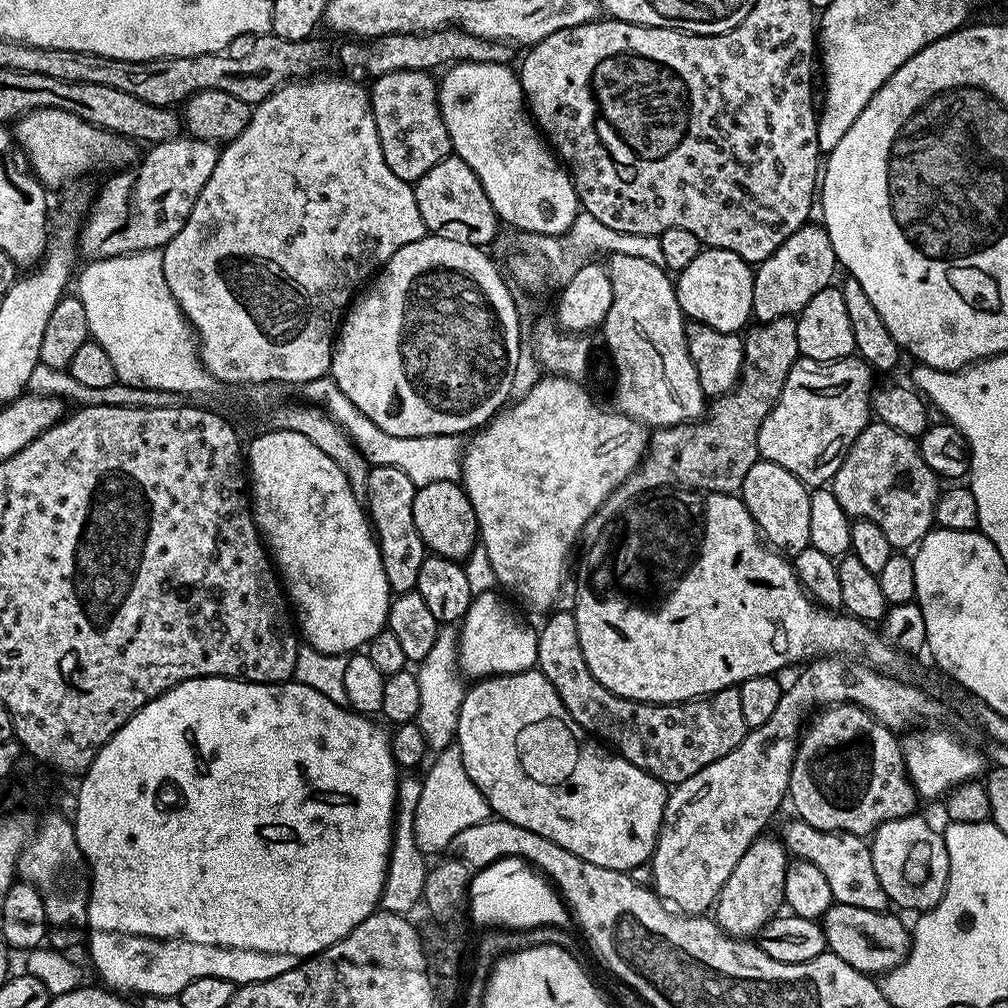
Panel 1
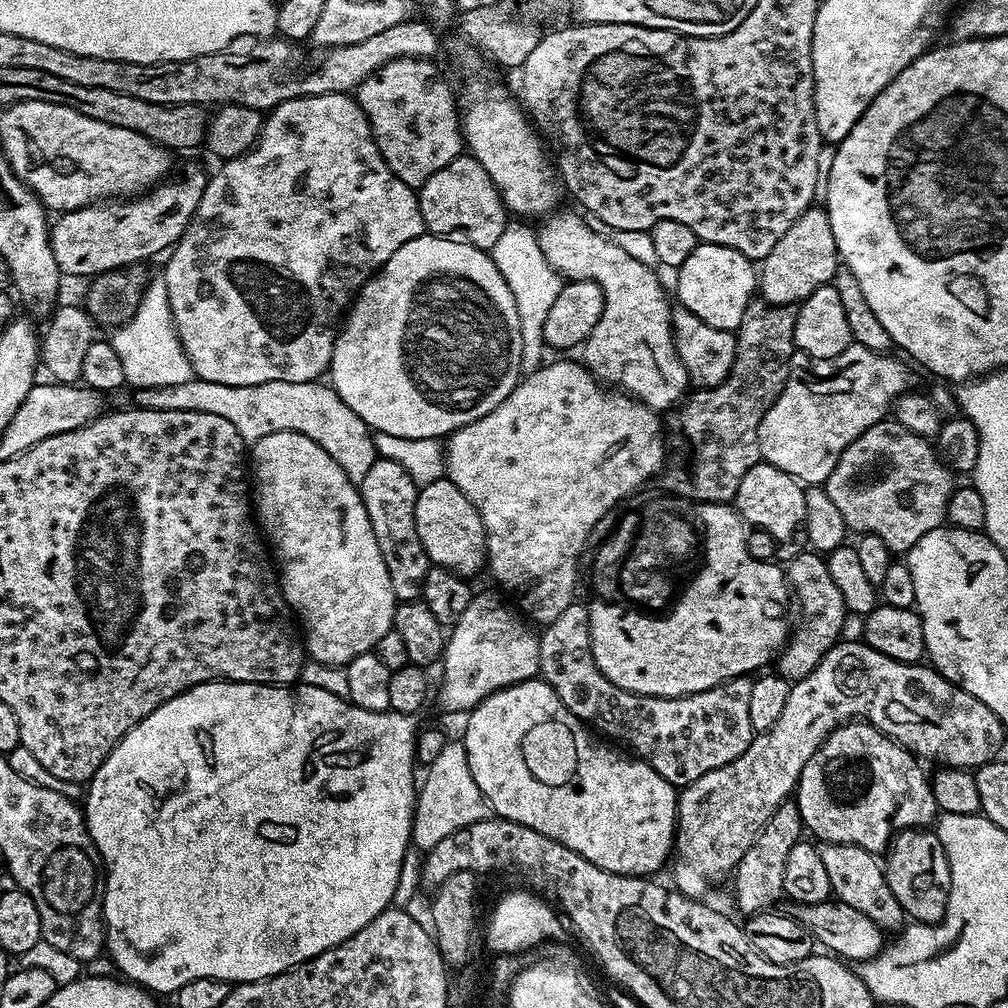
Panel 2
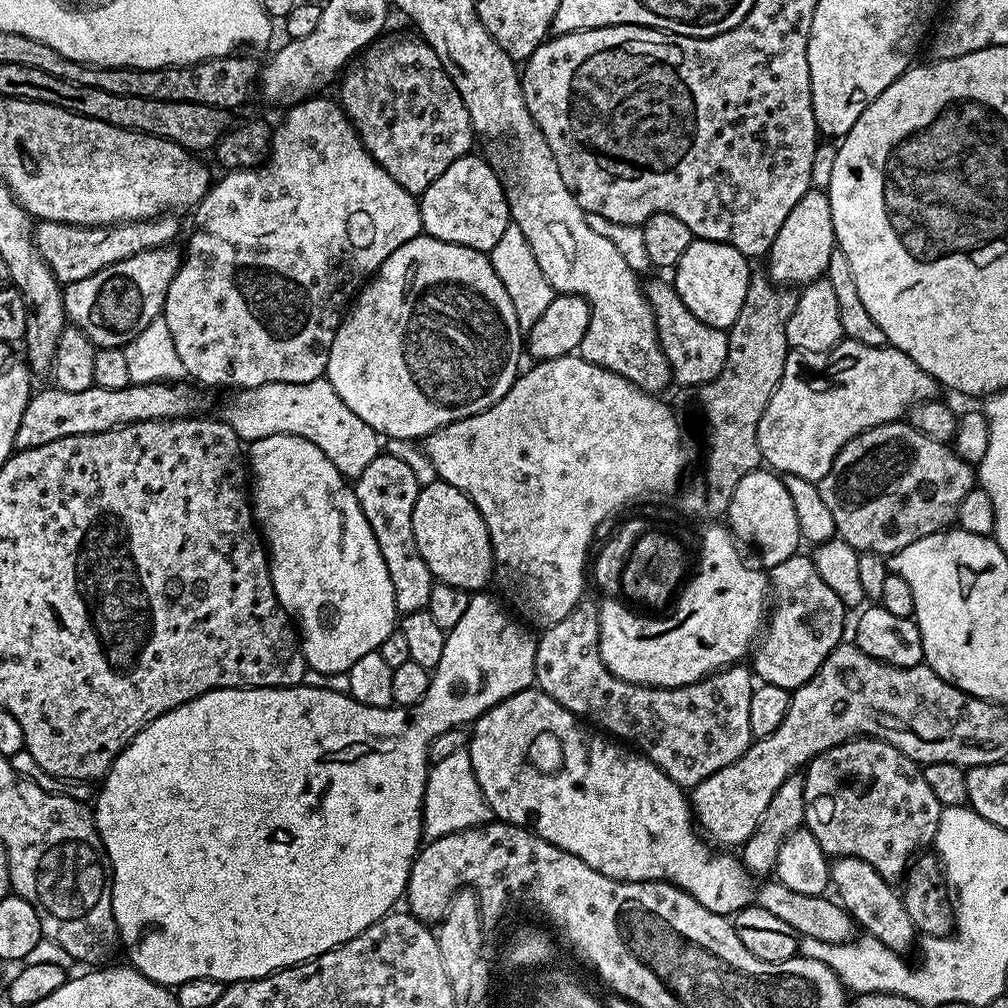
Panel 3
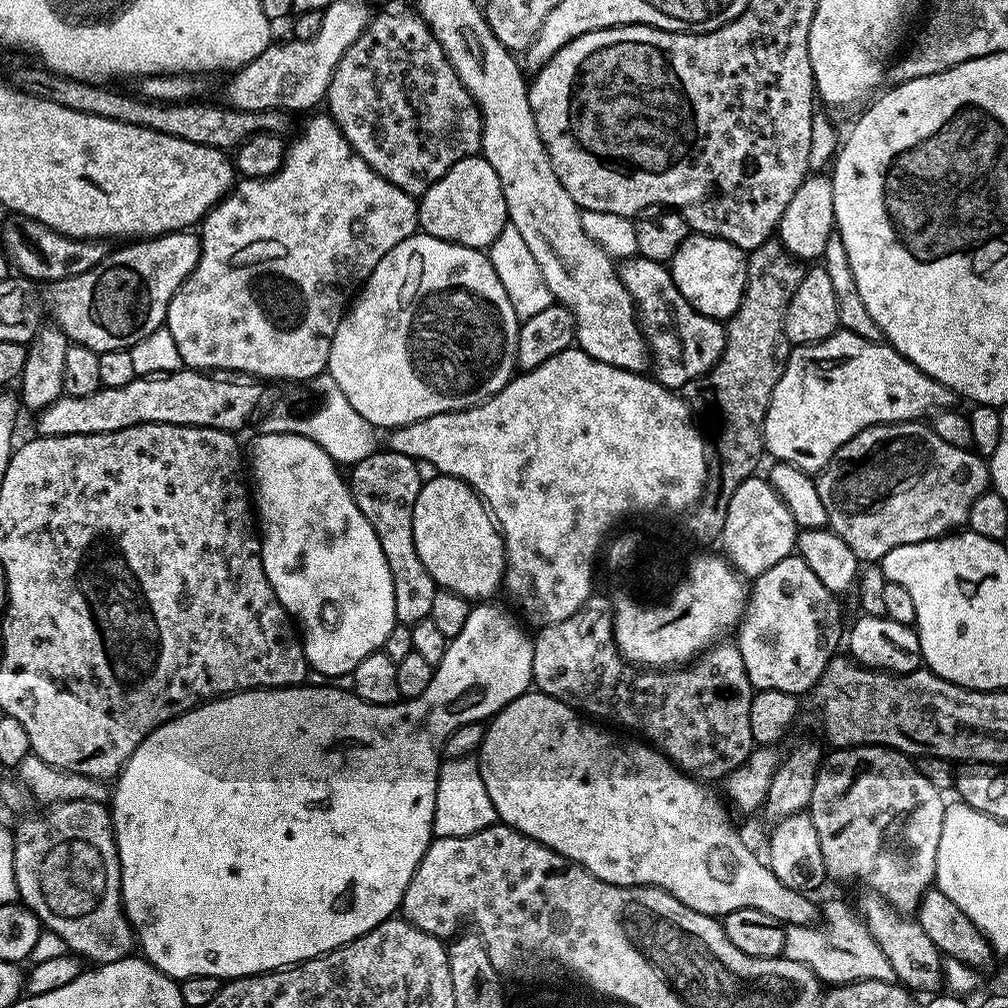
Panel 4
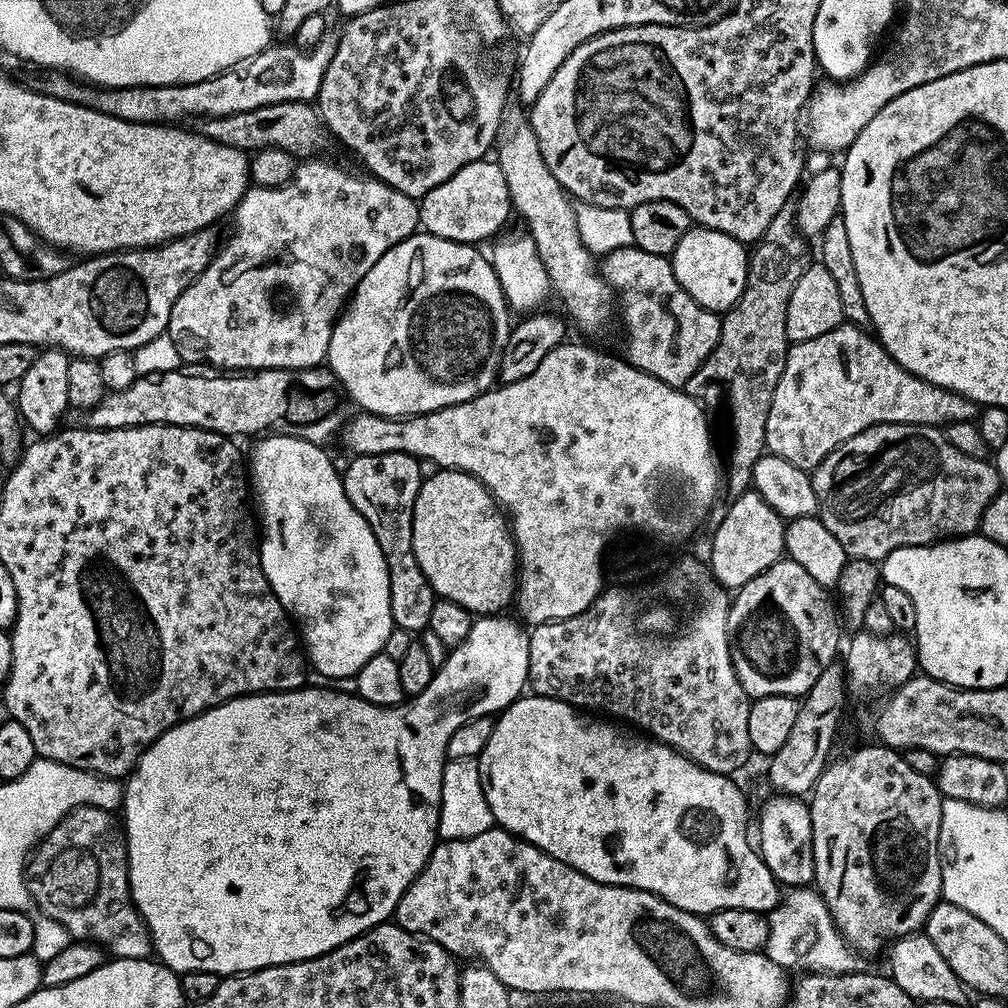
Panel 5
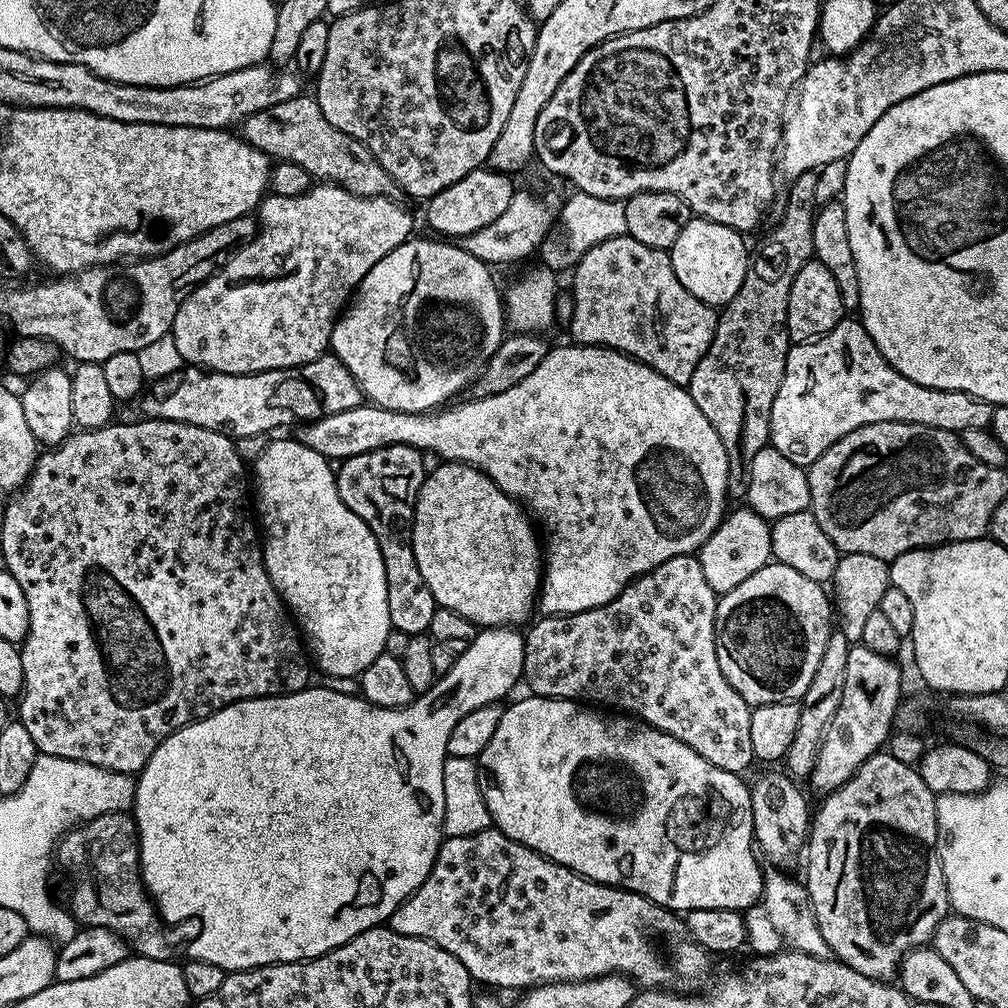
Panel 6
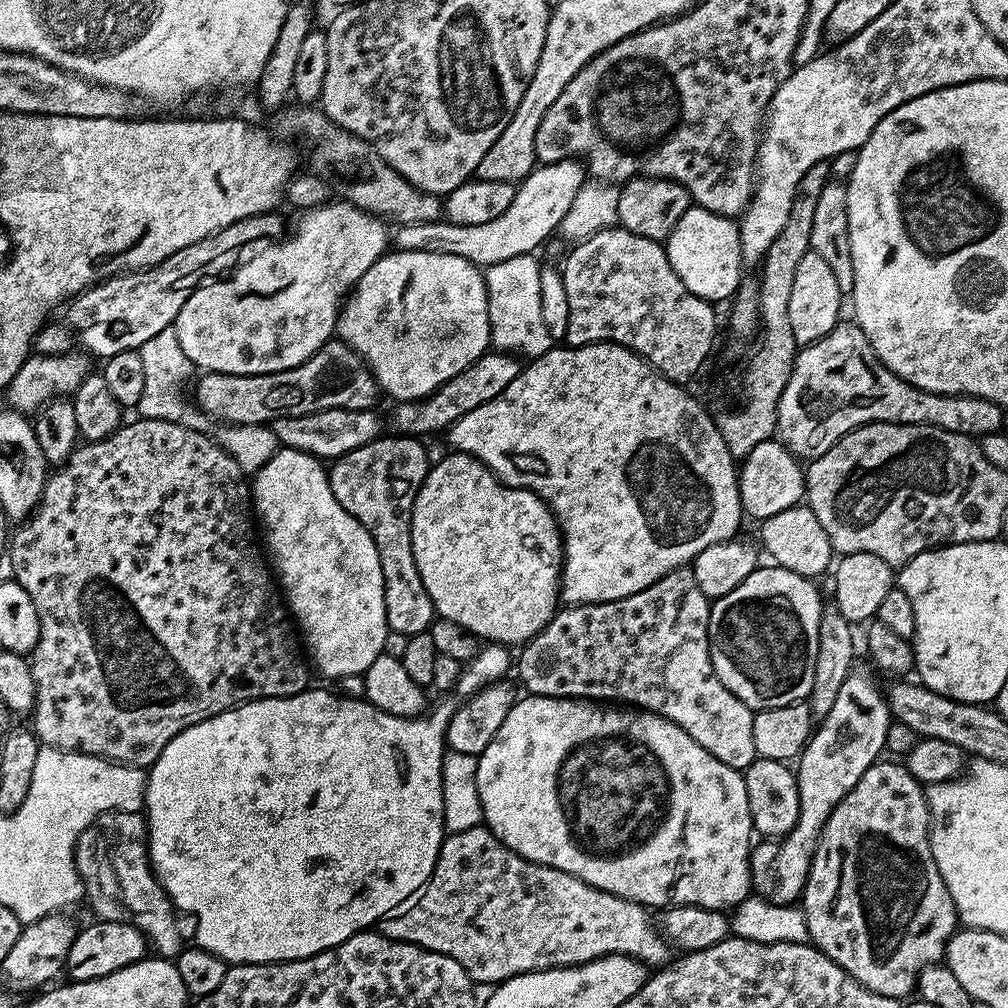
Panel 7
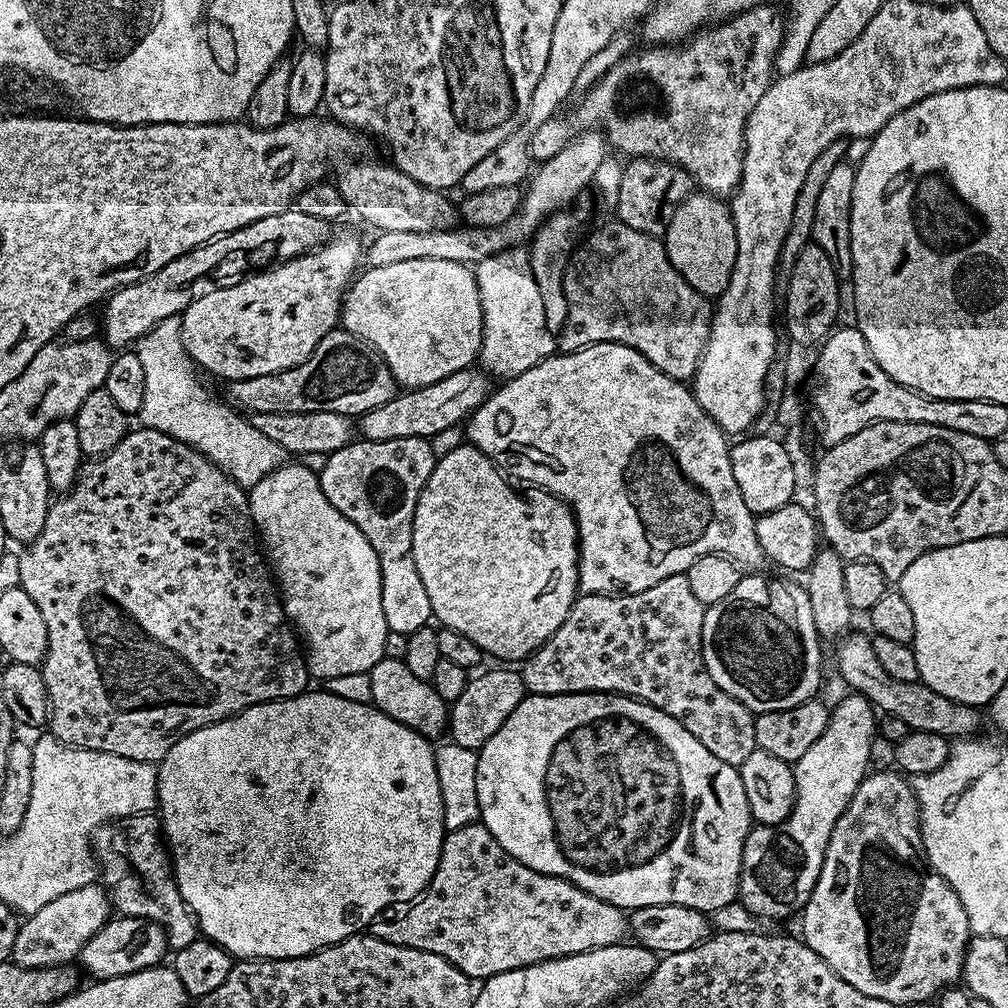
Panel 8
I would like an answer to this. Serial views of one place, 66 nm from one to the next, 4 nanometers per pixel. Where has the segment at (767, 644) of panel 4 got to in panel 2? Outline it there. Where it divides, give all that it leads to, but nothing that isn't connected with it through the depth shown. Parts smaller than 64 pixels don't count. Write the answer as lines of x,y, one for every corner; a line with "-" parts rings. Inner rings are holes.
815,550
807,551
797,551
797,556
786,564
787,583
794,589
794,600
800,603
800,621
797,624
795,621
788,643
778,656
779,675
785,676
789,682
806,678
806,674
818,666
821,658
841,639
844,619
850,616
838,585
834,583
834,578
830,578
827,559

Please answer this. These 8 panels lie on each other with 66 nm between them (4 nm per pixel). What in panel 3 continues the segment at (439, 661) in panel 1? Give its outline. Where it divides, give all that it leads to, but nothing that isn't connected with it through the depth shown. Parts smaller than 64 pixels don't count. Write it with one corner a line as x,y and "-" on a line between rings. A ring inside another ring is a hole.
467,748
454,750
454,754
429,767
422,812
425,841
437,840
446,834
454,834
467,828
477,828
479,824
489,823
492,819
492,808
482,794
482,786
478,786
478,778
474,774
474,766

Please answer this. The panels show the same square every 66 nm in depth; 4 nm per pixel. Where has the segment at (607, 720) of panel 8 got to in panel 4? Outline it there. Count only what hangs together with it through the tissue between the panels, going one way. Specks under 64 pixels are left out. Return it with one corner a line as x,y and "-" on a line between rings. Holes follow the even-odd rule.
535,690
525,692
524,695
518,697
514,702
510,702
502,711
491,717
487,721
484,740
480,743
478,749
478,763
482,774
482,782
486,782
486,794
490,794
490,802
494,802
497,817
503,823
509,824
514,830
534,838
542,846
562,854
566,859
572,860
576,864
581,864
587,872
594,874
602,882
610,882
623,888
635,888
637,886
661,888
674,898
678,898
678,902
682,902
682,906
690,906
690,910
698,910
702,914
717,918
722,918
734,910
753,908
754,910
762,910
762,914
770,914
770,918
787,922
789,925
817,923
816,904
812,901
813,897
806,892
790,890
790,886
778,882
778,878
772,873
767,863
761,857
759,860
748,849
747,842
740,837
739,830
732,825
732,820
728,817
729,809
719,795
717,795
718,797
711,796
704,789
707,787
701,781
677,768
664,753
656,751
647,743
644,743
645,745
624,745
622,741
615,740
606,729
599,728
599,726
604,727
599,723
589,722
570,705
550,698
545,692

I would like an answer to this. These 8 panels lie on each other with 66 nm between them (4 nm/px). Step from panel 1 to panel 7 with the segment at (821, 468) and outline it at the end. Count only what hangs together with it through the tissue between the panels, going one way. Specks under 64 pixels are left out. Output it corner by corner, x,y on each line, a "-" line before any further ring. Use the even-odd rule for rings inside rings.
841,322
818,342
805,344
797,351
790,382
786,382
786,390
782,390
782,398
778,402
776,431
780,443
786,445
793,456
811,462
826,454
826,450
830,450
830,446
837,444
848,432
864,424
929,424
954,434
979,438
1001,431
1005,414
1001,405
981,396
947,396
915,388
910,382
894,375
876,357
866,334
862,334
855,322

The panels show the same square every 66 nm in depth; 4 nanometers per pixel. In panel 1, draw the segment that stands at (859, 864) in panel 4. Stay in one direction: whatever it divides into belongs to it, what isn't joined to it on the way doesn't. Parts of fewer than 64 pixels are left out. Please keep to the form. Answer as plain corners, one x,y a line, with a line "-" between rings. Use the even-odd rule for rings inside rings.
857,704
831,705
816,718
812,725
807,725
796,745
796,757
790,770
787,799
790,804
792,800
792,808
796,811
793,813
799,819
823,832
849,832
867,837
887,820
910,816
917,811
916,789
908,780
902,744
893,729
879,724
865,708

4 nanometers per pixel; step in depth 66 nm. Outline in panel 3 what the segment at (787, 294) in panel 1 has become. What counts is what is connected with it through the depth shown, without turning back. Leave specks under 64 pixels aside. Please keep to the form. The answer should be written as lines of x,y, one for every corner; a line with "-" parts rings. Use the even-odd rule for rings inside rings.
809,190
806,194
802,194
802,198
798,198
794,210
790,210
786,222
782,222
782,230
778,230
778,238
774,238
771,248
766,253
766,260
769,260
766,272
772,283
777,286
803,286
812,280
821,279
828,271
833,252
837,251
834,218
830,214
830,198
827,191
816,191

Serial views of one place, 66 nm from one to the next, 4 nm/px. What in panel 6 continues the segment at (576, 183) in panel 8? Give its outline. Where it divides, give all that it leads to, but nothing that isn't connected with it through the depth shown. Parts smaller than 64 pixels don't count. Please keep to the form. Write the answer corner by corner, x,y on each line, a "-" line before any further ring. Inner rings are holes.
516,190
510,198
510,206
506,206
506,211
498,214
498,218
490,222
490,226
482,226
482,230
474,230
474,234
459,237
458,243
483,264
510,264
539,249
542,241
550,235
552,218
554,222
554,212
552,216
552,208
546,201
535,200
530,193

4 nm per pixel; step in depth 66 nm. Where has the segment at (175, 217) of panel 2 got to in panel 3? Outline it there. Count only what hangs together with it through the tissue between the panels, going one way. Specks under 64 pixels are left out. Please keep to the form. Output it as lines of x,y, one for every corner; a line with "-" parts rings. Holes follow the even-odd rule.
175,215
154,216
151,220
127,220
125,224
94,228
42,220
33,227
32,237
38,254
42,256
46,266
50,266
54,278
61,285
73,284
82,282
82,278
90,278
90,274
98,274
98,270
122,258
134,258
134,254
142,254
151,248
171,245
175,241
172,239
180,232
180,224
172,216

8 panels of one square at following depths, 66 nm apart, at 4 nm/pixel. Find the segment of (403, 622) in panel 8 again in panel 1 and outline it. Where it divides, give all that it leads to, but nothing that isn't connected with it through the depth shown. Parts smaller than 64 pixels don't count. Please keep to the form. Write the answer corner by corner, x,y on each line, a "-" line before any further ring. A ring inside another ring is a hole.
372,466
368,478
366,512
374,529
376,543
380,546
388,587
396,594
414,592
418,582
418,570
422,570
426,555
424,543
418,534
418,526
414,526
414,494
418,486
394,466

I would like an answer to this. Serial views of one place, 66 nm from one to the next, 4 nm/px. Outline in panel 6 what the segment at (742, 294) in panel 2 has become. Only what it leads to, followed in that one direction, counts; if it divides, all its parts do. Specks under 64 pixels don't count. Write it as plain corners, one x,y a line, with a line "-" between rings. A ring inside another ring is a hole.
693,218
682,226
682,234
670,249
674,274
678,274
678,282
694,294
703,304
723,306
728,304
747,278
750,265
750,251
744,245
745,237
730,226
722,226
718,222

